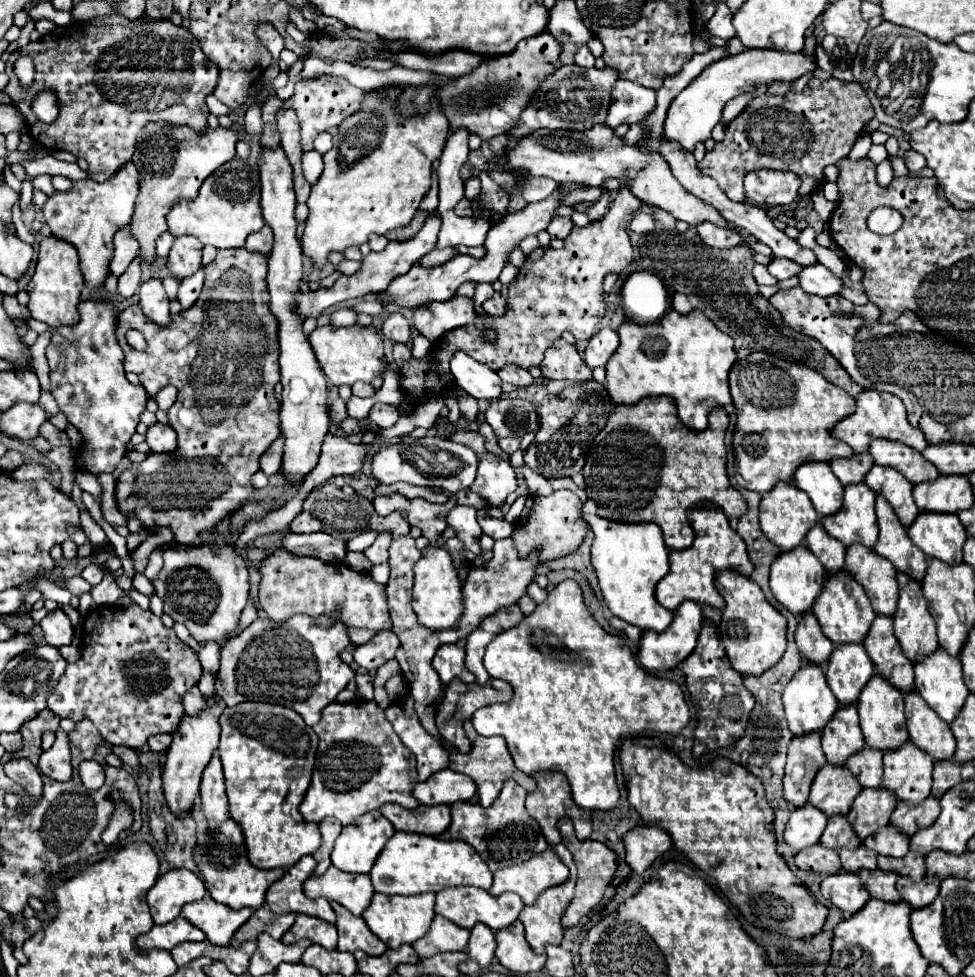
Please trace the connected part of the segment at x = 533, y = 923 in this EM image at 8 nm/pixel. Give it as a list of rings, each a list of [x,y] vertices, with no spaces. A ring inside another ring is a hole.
[[[563,843],[553,845],[552,848],[560,856],[562,862],[569,868],[570,878],[568,878],[564,884],[560,884],[560,886],[548,888],[544,894],[538,896],[536,904],[526,906],[526,908],[520,912],[520,922],[522,922],[524,928],[526,928],[526,940],[528,940],[528,944],[532,946],[532,950],[534,950],[536,954],[544,954],[546,944],[560,944],[560,942],[562,942],[564,928],[562,928],[562,924],[560,924],[560,918],[562,918],[564,910],[568,908],[568,904],[570,904],[572,896],[574,896],[576,884],[576,865],[571,852]]]

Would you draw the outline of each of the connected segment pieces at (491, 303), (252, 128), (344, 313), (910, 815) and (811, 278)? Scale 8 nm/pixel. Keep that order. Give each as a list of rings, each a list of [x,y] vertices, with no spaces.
[[[494,292],[494,296],[490,300],[486,300],[482,308],[490,316],[502,316],[506,312],[506,298],[502,298],[500,292]]]
[[[256,104],[246,114],[246,130],[248,130],[248,136],[262,132],[262,118],[260,118],[260,110]]]
[[[340,308],[330,314],[330,326],[354,326],[356,312],[352,308]]]
[[[928,796],[918,806],[898,802],[896,810],[892,812],[890,822],[894,828],[900,828],[900,832],[906,832],[906,836],[912,836],[916,828],[928,828],[928,824],[932,824],[932,820],[936,820],[938,814],[940,814],[940,802]]]
[[[814,264],[814,266],[806,266],[800,274],[800,286],[816,296],[836,296],[844,290],[844,280],[834,276],[828,268],[824,268],[822,264]]]

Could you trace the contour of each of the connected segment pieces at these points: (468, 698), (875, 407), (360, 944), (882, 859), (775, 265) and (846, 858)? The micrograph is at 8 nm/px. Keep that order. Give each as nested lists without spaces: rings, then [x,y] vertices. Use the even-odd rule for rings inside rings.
[[[490,678],[488,684],[480,686],[480,684],[464,684],[462,680],[452,680],[450,684],[446,684],[446,690],[444,690],[444,700],[440,702],[438,706],[438,712],[436,712],[436,726],[438,726],[438,732],[442,734],[442,738],[446,742],[450,742],[458,752],[462,754],[468,754],[470,752],[470,740],[466,738],[464,734],[464,720],[472,718],[472,714],[482,708],[482,706],[490,706],[490,704],[498,704],[498,702],[508,702],[512,698],[512,688],[508,682],[504,680],[494,680]]]
[[[862,390],[862,394],[856,398],[856,406],[858,406],[856,412],[852,416],[846,416],[834,428],[834,436],[838,440],[846,442],[856,454],[866,452],[874,438],[896,440],[896,442],[902,442],[902,444],[918,450],[918,452],[922,452],[928,446],[924,434],[918,428],[910,426],[910,422],[906,418],[906,408],[898,396],[886,394],[886,392],[876,392],[876,390]]]
[[[330,902],[332,910],[336,912],[336,928],[338,928],[338,950],[342,952],[354,952],[362,950],[368,956],[380,956],[388,946],[372,934],[372,930],[366,926],[366,922],[360,916],[352,916],[344,906]]]
[[[908,852],[904,860],[888,860],[888,856],[878,856],[878,868],[884,872],[896,872],[900,876],[910,876],[916,882],[924,880],[926,874],[924,856],[920,856],[918,852]]]
[[[774,258],[774,260],[770,262],[770,266],[768,266],[768,272],[770,272],[776,280],[786,280],[786,278],[796,276],[796,274],[800,272],[800,268],[804,268],[804,266],[800,266],[800,264],[796,264],[796,262],[792,262],[792,260]]]
[[[860,846],[856,850],[838,850],[840,854],[840,862],[842,862],[842,868],[846,872],[858,872],[858,870],[876,870],[876,852]]]

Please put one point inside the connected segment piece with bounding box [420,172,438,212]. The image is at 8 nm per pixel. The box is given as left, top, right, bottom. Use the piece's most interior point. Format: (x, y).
(430, 201)

